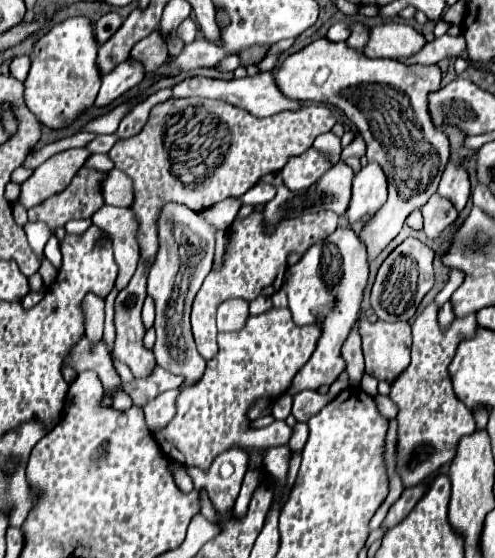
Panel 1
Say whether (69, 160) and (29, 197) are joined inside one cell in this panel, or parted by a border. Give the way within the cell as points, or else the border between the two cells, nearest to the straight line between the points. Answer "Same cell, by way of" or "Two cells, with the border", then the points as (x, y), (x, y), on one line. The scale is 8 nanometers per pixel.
Same cell, by way of (47, 178)

